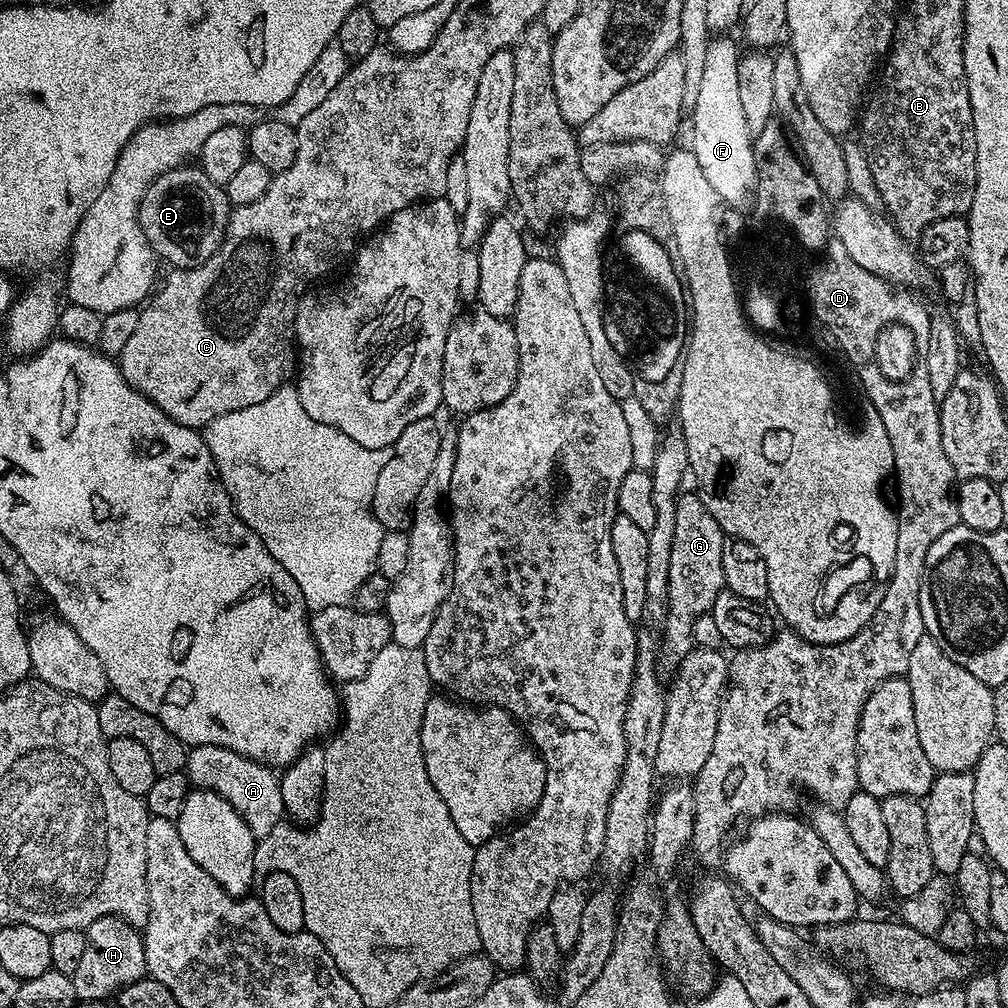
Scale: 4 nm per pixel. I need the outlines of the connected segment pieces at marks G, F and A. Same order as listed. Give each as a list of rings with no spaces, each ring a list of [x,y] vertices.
[[[681,491],[676,498],[677,521],[674,522],[673,548],[670,550],[670,568],[668,582],[668,617],[662,623],[663,647],[668,648],[676,656],[684,656],[694,648],[692,631],[694,622],[701,612],[711,612],[714,598],[725,591],[724,575],[722,574],[722,550],[726,543],[724,531],[714,522],[709,510],[702,504],[702,498],[695,491]]]
[[[728,38],[709,43],[705,67],[702,70],[698,96],[691,107],[692,141],[690,147],[702,174],[709,180],[723,203],[738,206],[751,195],[756,181],[753,154],[754,130],[747,125],[742,101],[739,99],[738,60],[740,50]]]
[[[198,744],[187,749],[188,763],[186,765],[186,775],[193,785],[200,790],[211,790],[218,793],[250,826],[250,830],[257,838],[265,836],[274,828],[276,824],[281,823],[285,815],[284,803],[282,802],[282,790],[280,789],[279,775],[269,765],[262,764],[258,760],[252,760],[249,756],[238,754],[229,748],[214,746],[213,744]]]

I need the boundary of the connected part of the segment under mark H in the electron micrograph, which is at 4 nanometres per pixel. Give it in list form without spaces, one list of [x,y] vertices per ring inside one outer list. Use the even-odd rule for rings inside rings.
[[[103,916],[95,919],[86,930],[87,946],[81,963],[74,970],[72,985],[79,1001],[94,1002],[113,997],[127,985],[147,975],[148,963],[145,958],[143,935],[132,924],[120,916]]]

